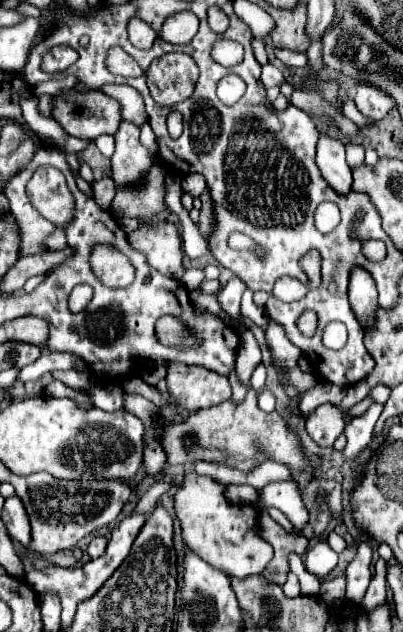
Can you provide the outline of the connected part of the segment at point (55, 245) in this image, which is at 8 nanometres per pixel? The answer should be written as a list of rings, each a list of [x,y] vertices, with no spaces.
[[[63,222],[63,228],[59,226],[59,232],[55,230],[44,240],[43,245],[48,251],[59,251],[67,246],[67,237],[65,234],[65,226],[67,222]]]

